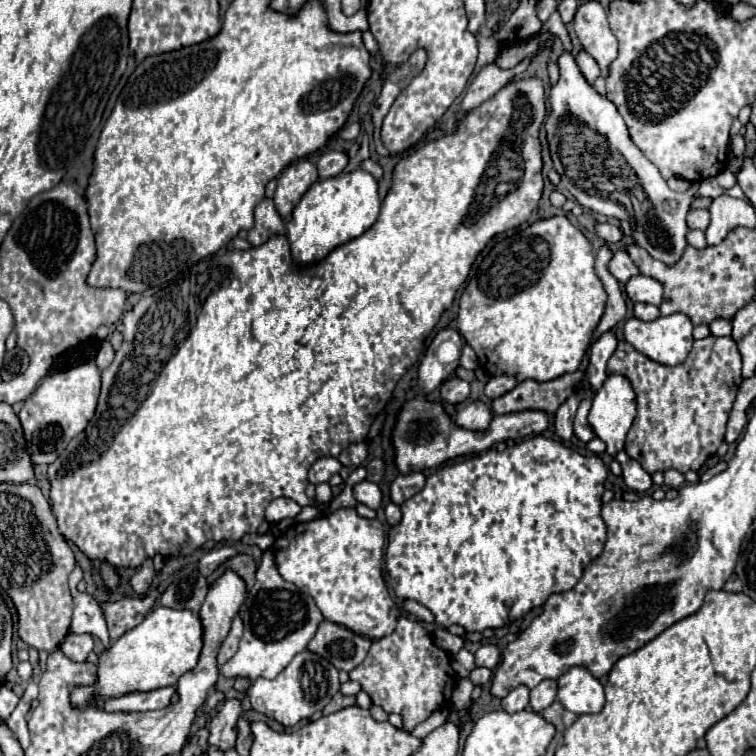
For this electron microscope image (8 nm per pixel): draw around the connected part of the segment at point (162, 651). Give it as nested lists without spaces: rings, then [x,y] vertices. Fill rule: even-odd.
[[[168,607],[152,609],[146,619],[126,631],[98,657],[98,677],[92,685],[78,685],[72,689],[70,701],[76,709],[96,705],[100,699],[114,699],[130,691],[154,691],[176,685],[178,677],[196,667],[202,649],[202,623],[192,611],[176,611]]]

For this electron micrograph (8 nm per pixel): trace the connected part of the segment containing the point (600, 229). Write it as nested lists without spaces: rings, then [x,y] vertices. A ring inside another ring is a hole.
[[[596,221],[594,227],[596,227],[596,235],[600,239],[604,239],[608,245],[618,243],[622,239],[622,231],[616,225],[612,225],[612,223],[600,223],[600,221]]]

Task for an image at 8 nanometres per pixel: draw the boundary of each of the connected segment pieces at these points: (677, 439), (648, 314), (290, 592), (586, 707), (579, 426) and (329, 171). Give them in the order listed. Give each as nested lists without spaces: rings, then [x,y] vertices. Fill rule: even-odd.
[[[708,335],[704,339],[694,341],[694,347],[684,363],[670,367],[670,365],[662,365],[662,363],[648,359],[646,355],[636,351],[630,343],[620,341],[614,355],[608,361],[606,373],[624,375],[632,383],[632,389],[636,393],[638,415],[626,437],[626,453],[632,459],[636,459],[650,475],[656,471],[664,473],[668,469],[686,473],[690,469],[698,471],[706,463],[706,459],[712,457],[716,449],[720,447],[720,443],[724,441],[728,415],[732,409],[736,391],[742,383],[742,355],[738,355],[738,347],[732,335],[728,337]]]
[[[636,303],[634,305],[634,315],[642,321],[654,321],[654,319],[660,317],[660,311],[658,311],[658,307],[648,305],[648,303]]]
[[[264,551],[260,569],[256,571],[256,583],[248,591],[240,615],[244,619],[244,635],[240,639],[238,653],[220,667],[220,673],[226,679],[274,679],[296,653],[306,649],[308,641],[318,629],[318,623],[324,619],[310,595],[298,591],[294,583],[288,583],[282,579],[282,575],[278,575],[272,551]]]
[[[572,667],[558,679],[558,701],[576,715],[598,713],[604,707],[604,687],[588,669]]]
[[[584,397],[582,401],[580,401],[580,407],[578,407],[578,413],[576,413],[576,417],[574,417],[574,435],[580,439],[580,441],[590,441],[590,439],[594,439],[594,431],[592,431],[592,427],[588,425],[588,419],[586,419],[586,415],[588,415],[588,411],[590,411],[590,405],[592,405],[592,399],[590,397]]]
[[[326,151],[318,161],[320,179],[328,179],[330,175],[338,175],[348,163],[348,157],[340,151]]]

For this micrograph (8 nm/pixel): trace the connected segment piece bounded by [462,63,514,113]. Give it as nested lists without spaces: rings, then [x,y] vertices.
[[[486,65],[472,81],[472,85],[468,87],[464,99],[462,99],[462,111],[474,111],[474,107],[482,105],[486,99],[490,99],[490,95],[496,95],[510,79],[514,77],[514,71],[504,71],[500,67],[494,65]]]

